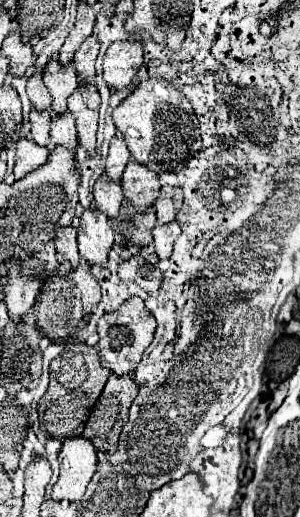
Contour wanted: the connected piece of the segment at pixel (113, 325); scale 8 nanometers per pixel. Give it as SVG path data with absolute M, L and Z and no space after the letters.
M131 298L127 300L117 312L107 314L99 320L99 356L101 356L101 366L111 370L117 376L125 376L125 374L133 374L137 364L141 362L141 356L145 352L145 348L153 342L153 334L155 334L155 318L151 316L151 312L145 308L141 298Z

